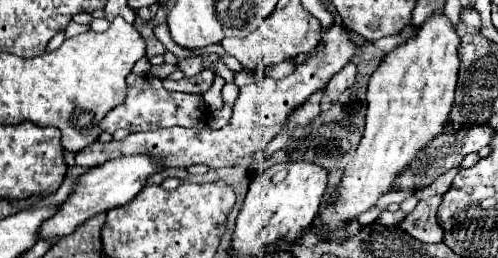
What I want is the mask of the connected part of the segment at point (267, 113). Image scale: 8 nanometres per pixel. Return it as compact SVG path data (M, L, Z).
M338 24L330 26L322 34L322 42L324 42L324 52L308 58L302 66L296 66L296 70L290 76L286 76L282 80L262 76L258 82L240 88L240 96L234 104L232 118L220 130L212 130L212 128L196 130L196 128L174 126L174 128L162 128L162 130L154 130L154 132L138 132L138 134L126 136L120 142L112 140L106 144L102 144L102 142L90 144L88 148L84 148L82 152L76 154L76 164L82 168L92 168L92 166L100 166L108 160L114 160L118 156L150 154L150 156L162 156L162 160L166 160L168 168L188 168L192 164L204 164L204 166L216 170L222 166L234 166L238 160L256 154L276 134L280 134L282 124L286 122L290 112L296 110L300 104L304 104L308 100L308 96L322 90L328 84L328 80L336 72L340 72L340 68L344 68L360 48L350 40L348 32Z

